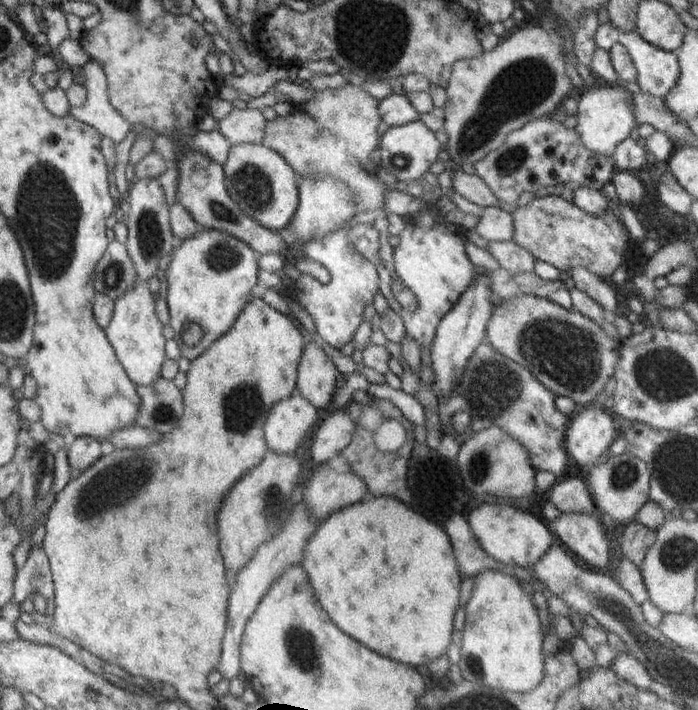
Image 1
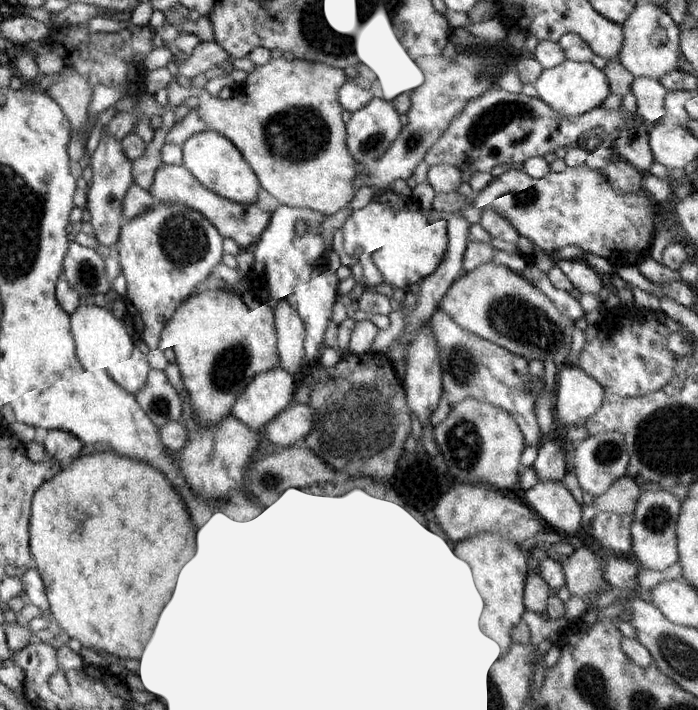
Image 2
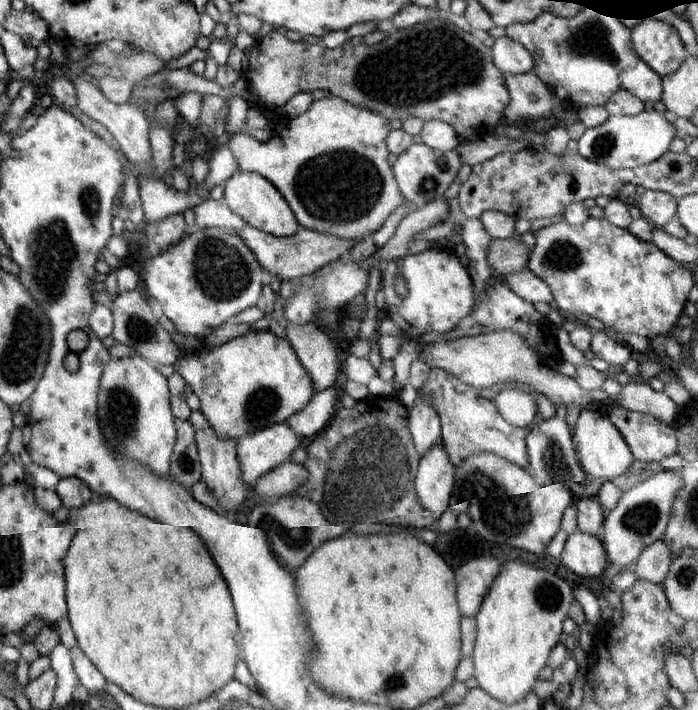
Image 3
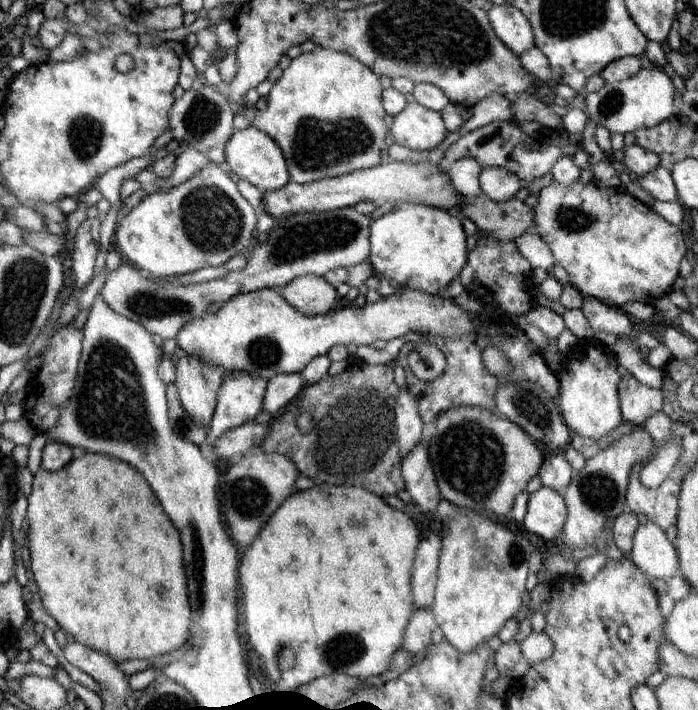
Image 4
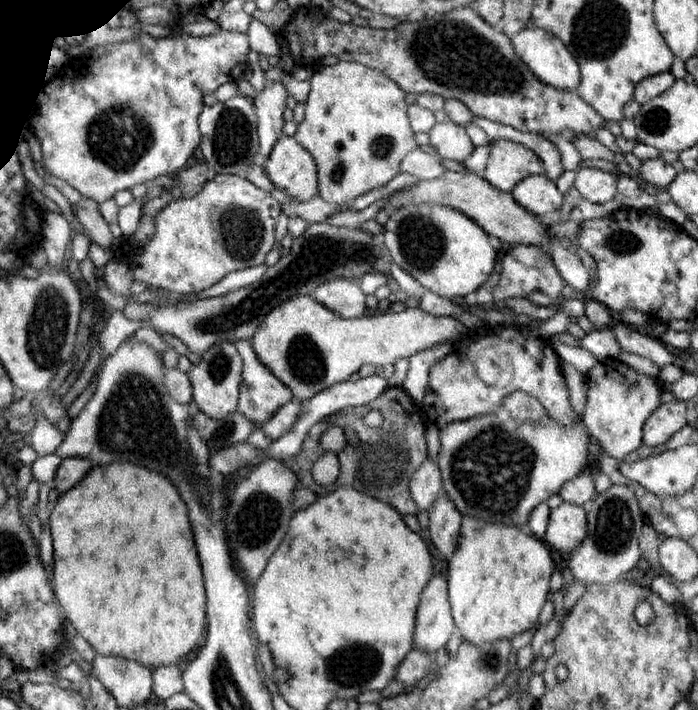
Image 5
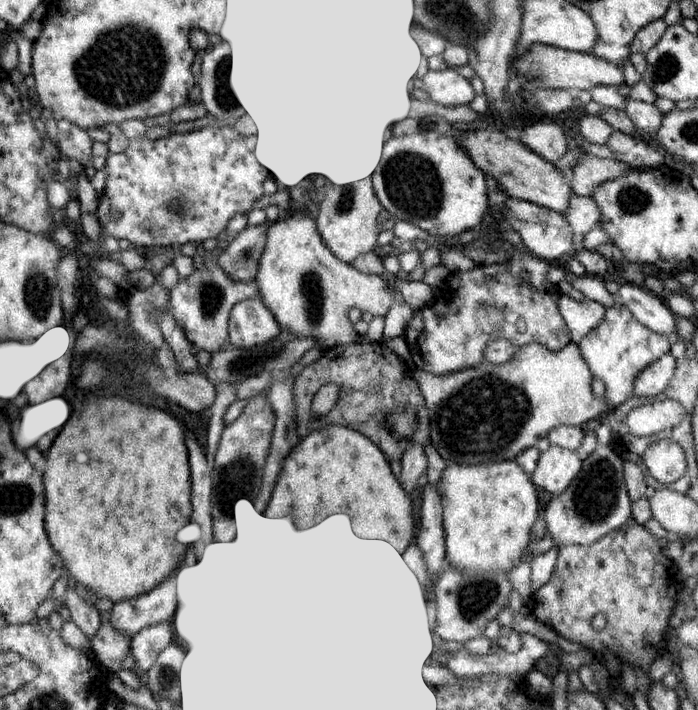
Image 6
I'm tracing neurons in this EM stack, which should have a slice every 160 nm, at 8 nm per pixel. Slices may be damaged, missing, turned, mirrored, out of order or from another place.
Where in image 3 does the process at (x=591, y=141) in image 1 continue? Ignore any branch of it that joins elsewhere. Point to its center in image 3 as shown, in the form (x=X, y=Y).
(x=624, y=142)

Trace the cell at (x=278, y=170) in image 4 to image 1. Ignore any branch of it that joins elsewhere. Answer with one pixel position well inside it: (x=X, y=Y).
(x=259, y=180)

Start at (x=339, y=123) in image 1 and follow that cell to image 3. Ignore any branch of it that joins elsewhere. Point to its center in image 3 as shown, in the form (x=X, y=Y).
(x=331, y=165)

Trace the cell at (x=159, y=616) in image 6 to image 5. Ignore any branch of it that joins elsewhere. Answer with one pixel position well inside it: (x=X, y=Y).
(x=129, y=683)

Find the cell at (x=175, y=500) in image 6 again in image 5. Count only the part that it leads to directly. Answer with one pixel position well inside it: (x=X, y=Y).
(x=126, y=572)

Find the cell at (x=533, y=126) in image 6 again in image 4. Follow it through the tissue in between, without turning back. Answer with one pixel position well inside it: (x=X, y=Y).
(x=496, y=184)

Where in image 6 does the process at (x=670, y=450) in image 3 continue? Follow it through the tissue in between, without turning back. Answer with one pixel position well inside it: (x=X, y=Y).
(x=655, y=379)

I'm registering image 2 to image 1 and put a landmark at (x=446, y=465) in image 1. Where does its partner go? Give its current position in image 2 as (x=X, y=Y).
(x=428, y=444)

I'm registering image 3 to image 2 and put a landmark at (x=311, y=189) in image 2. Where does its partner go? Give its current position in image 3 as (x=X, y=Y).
(x=349, y=238)

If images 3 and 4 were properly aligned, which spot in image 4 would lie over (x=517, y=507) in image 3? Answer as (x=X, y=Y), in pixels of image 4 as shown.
(x=480, y=472)

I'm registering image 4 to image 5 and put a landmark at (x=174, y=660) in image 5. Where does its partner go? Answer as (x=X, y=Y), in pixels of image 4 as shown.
(x=157, y=645)

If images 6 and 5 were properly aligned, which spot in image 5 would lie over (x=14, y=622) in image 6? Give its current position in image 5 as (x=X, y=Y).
(x=29, y=678)

